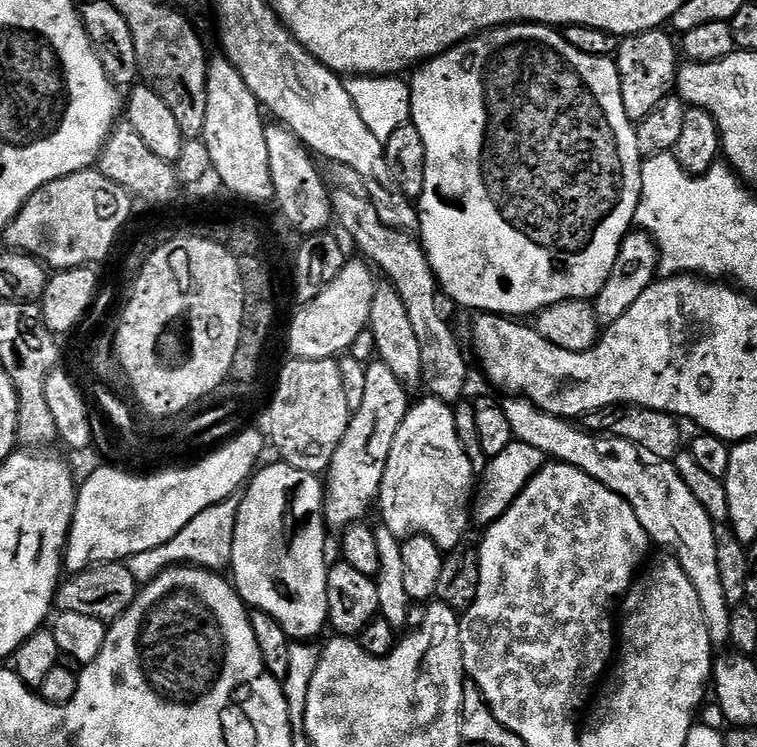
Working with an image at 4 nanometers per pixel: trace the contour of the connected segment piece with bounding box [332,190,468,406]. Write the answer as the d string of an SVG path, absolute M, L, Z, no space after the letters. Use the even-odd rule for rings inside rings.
M333 191L332 214L335 223L344 227L343 235L348 235L356 243L357 250L361 252L357 253L369 265L375 266L378 272L380 267L379 275L392 284L402 297L406 314L410 314L414 335L422 346L423 391L434 399L453 406L461 403L465 399L464 391L468 388L468 360L464 357L451 326L444 321L444 316L440 313L442 293L419 239L407 232L395 232L394 229L388 228L386 222L378 218L378 210L367 196L354 198L354 194Z

